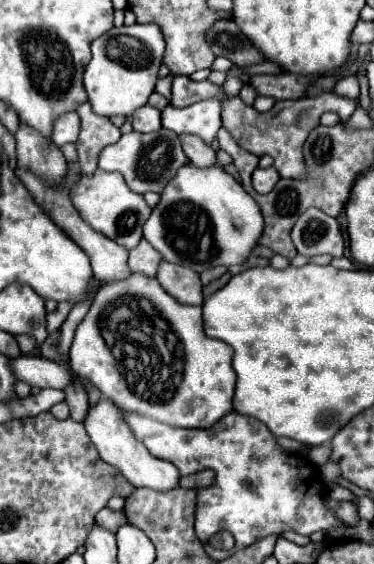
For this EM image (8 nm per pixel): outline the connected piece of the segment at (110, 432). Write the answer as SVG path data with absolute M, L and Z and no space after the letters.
M100 400L96 406L92 406L88 410L88 422L84 422L86 432L92 440L92 444L96 446L100 458L108 464L112 464L114 468L118 468L122 472L122 476L134 486L134 488L152 488L152 490L160 490L160 492L168 492L174 490L180 482L180 472L172 462L154 458L148 448L138 442L134 438L134 434L130 432L128 424L122 422L118 408L108 402L108 400Z

